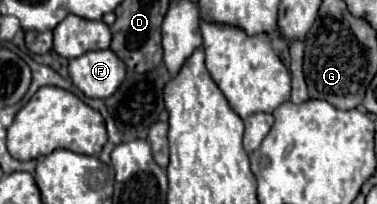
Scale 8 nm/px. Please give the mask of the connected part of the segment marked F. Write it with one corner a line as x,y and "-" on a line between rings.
89,51
69,61
73,85
91,99
111,97
125,79
125,63
111,51

